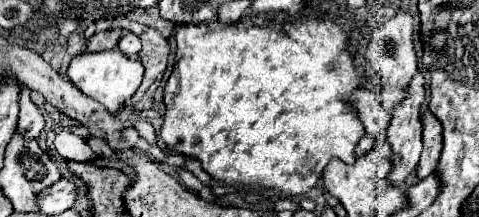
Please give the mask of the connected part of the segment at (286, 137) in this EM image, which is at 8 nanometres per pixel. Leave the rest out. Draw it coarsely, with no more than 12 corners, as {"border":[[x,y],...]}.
{"border":[[332,22],[176,26],[160,138],[224,184],[354,162]]}

